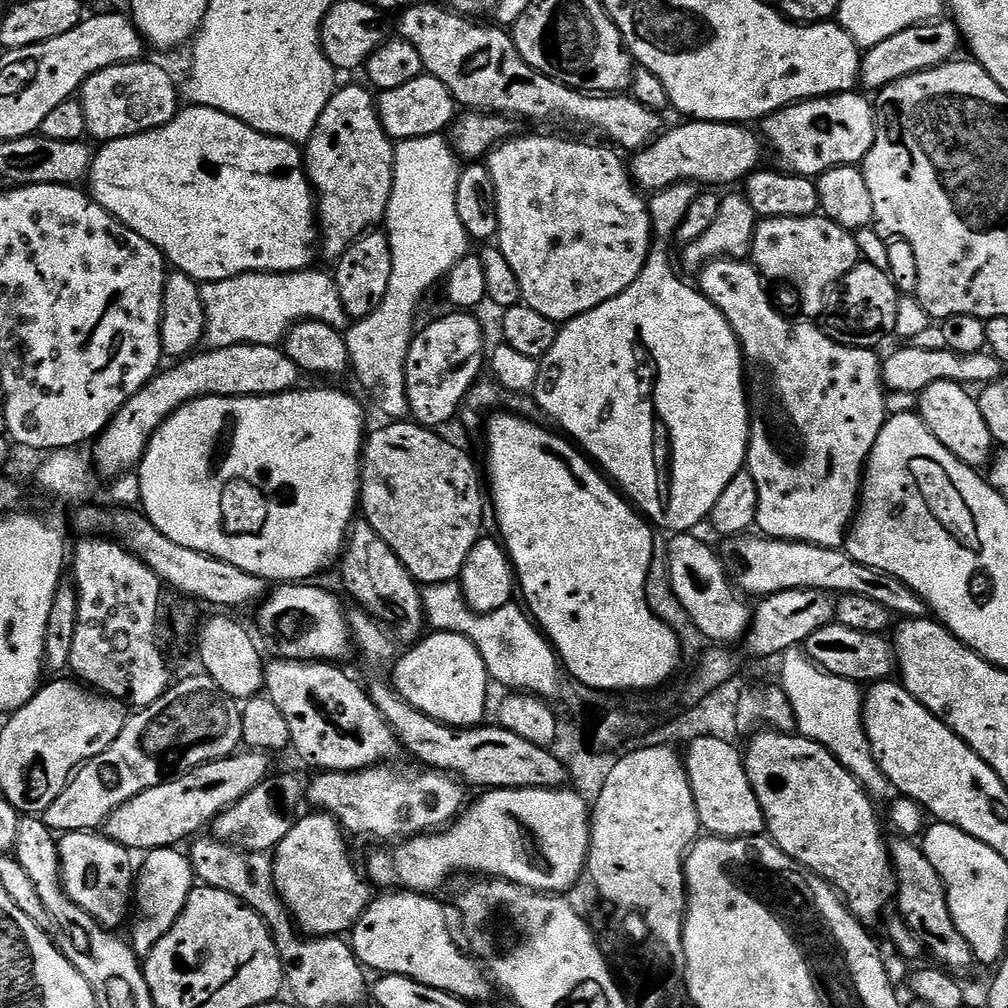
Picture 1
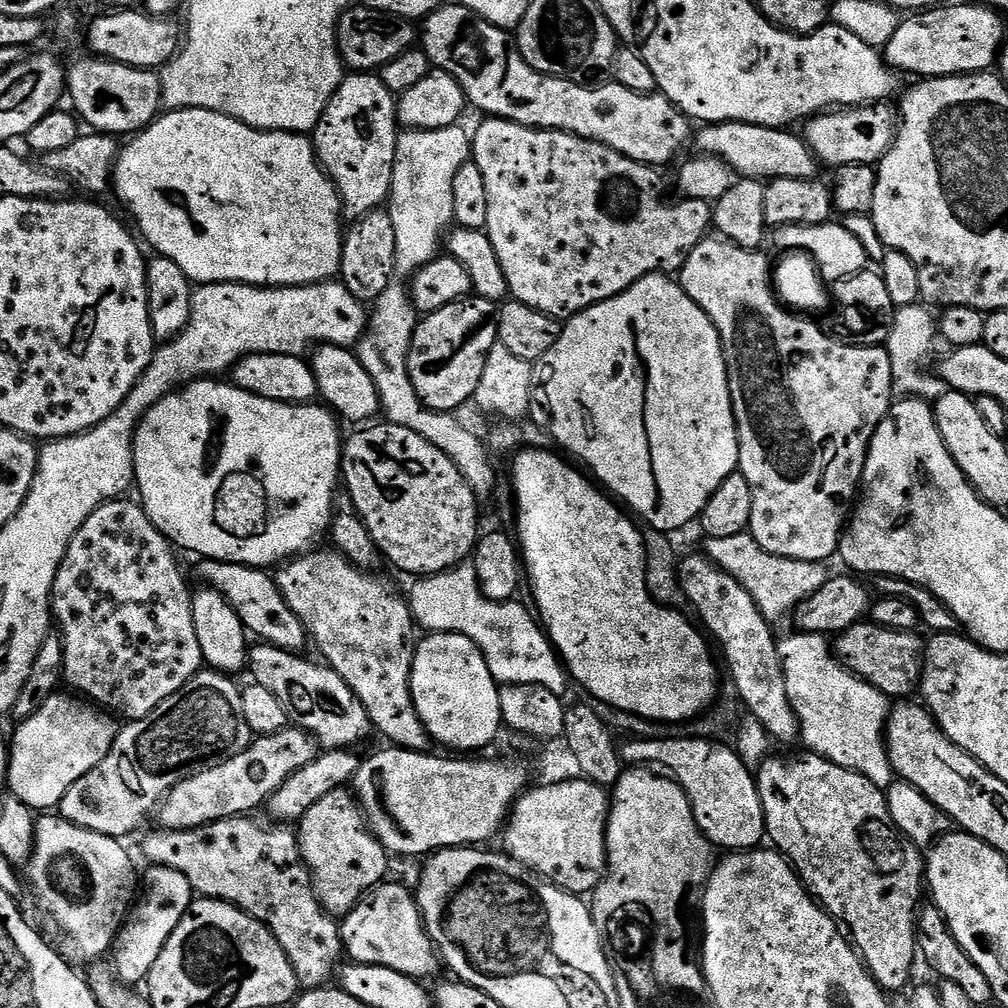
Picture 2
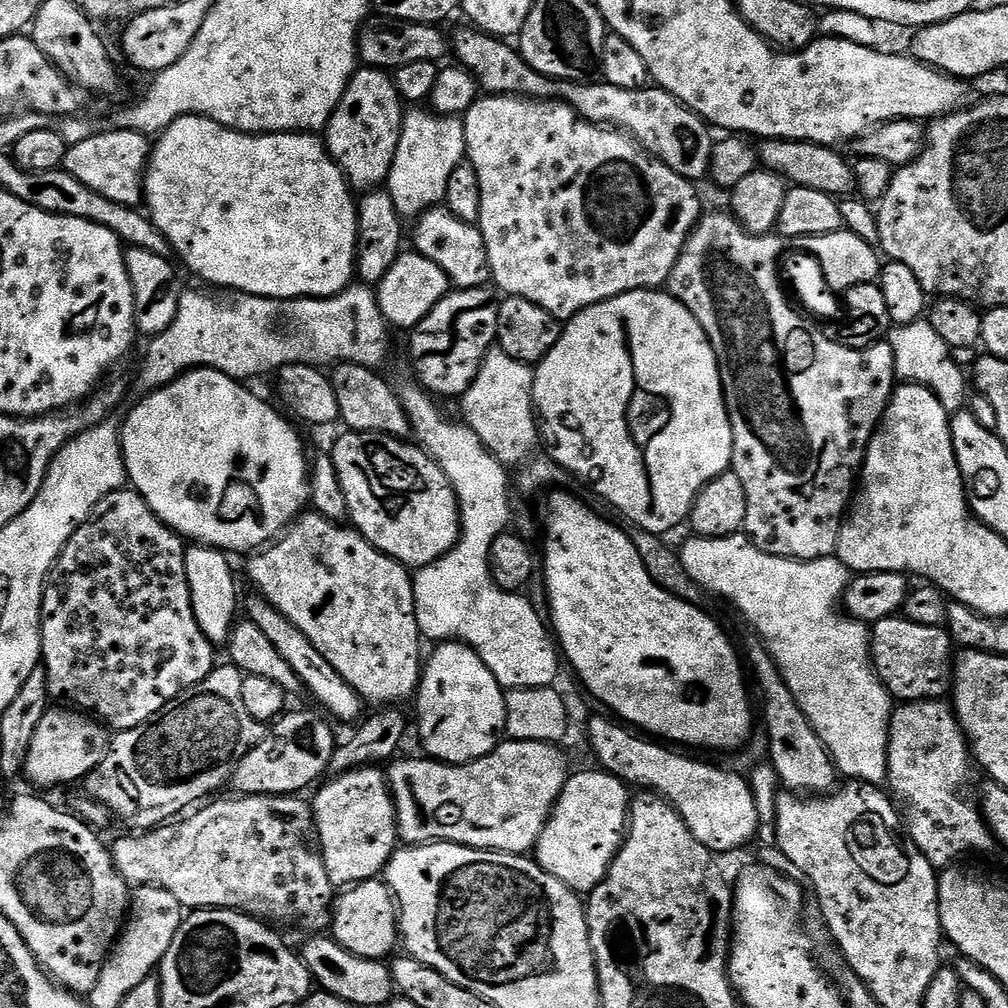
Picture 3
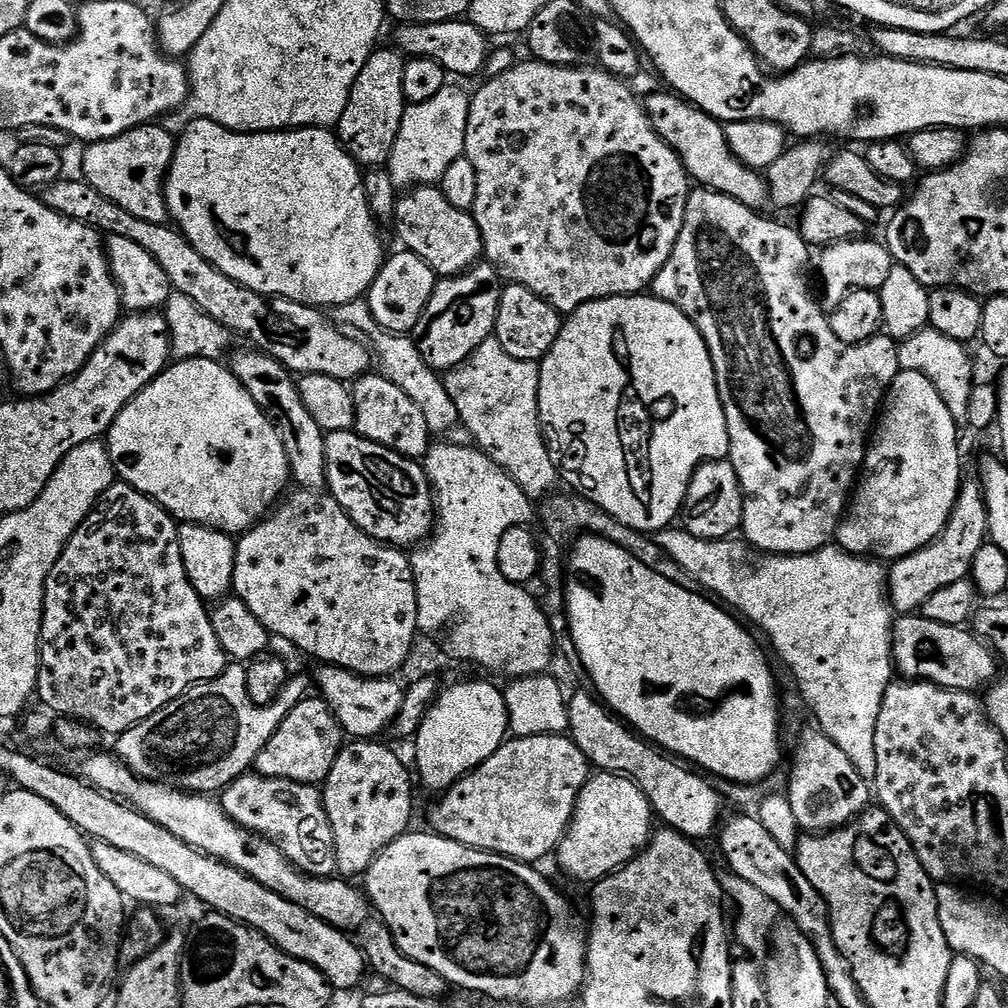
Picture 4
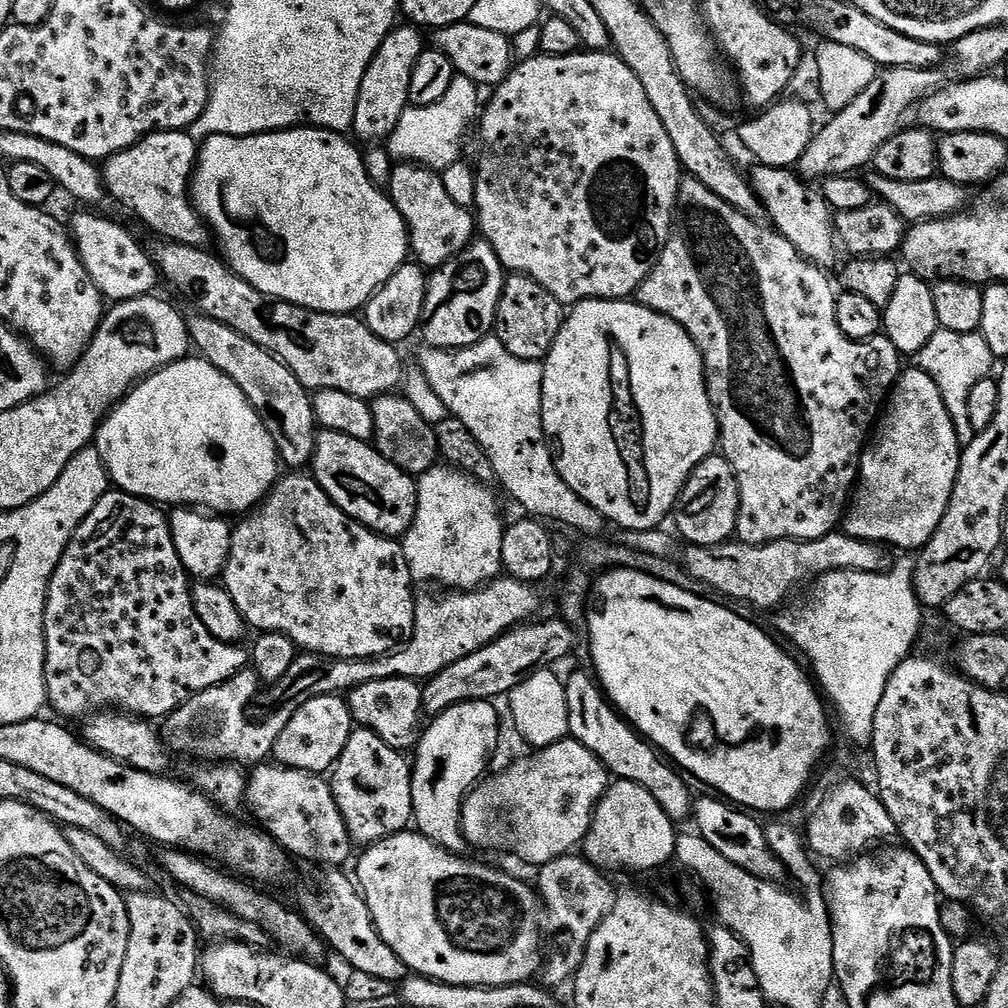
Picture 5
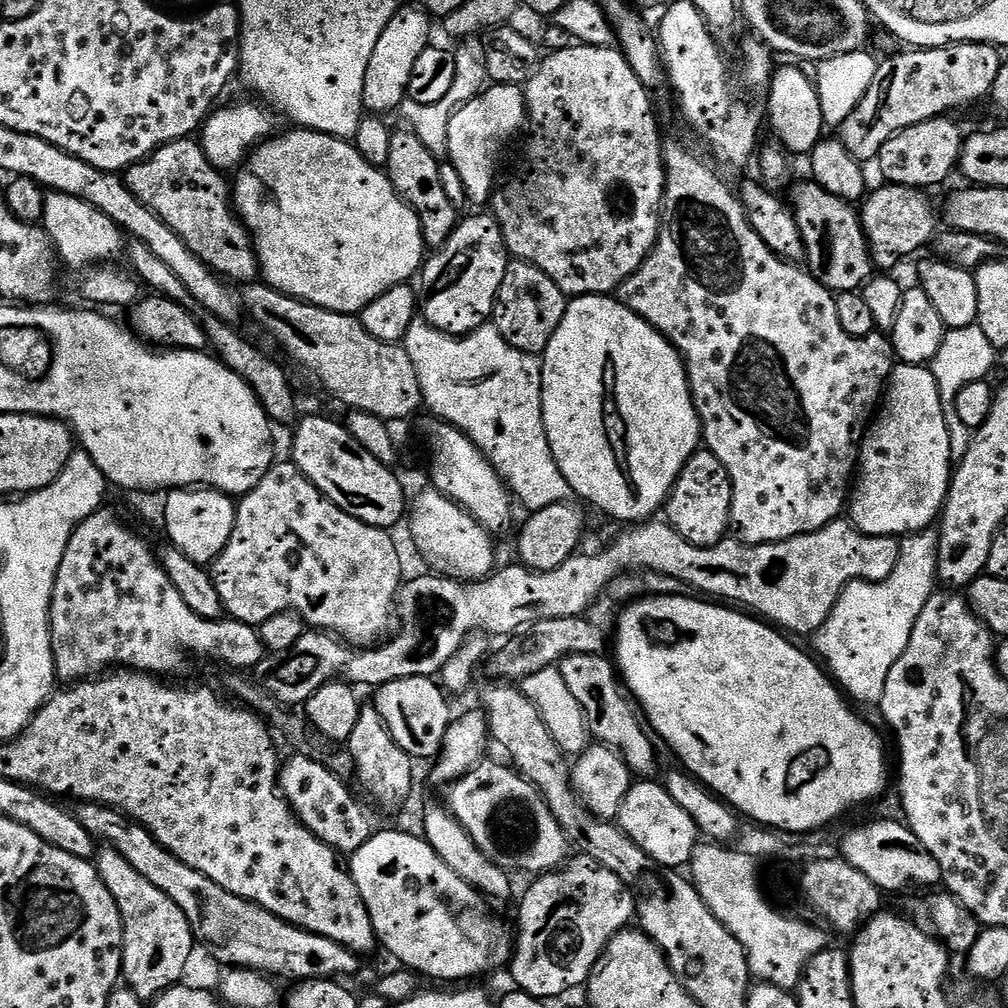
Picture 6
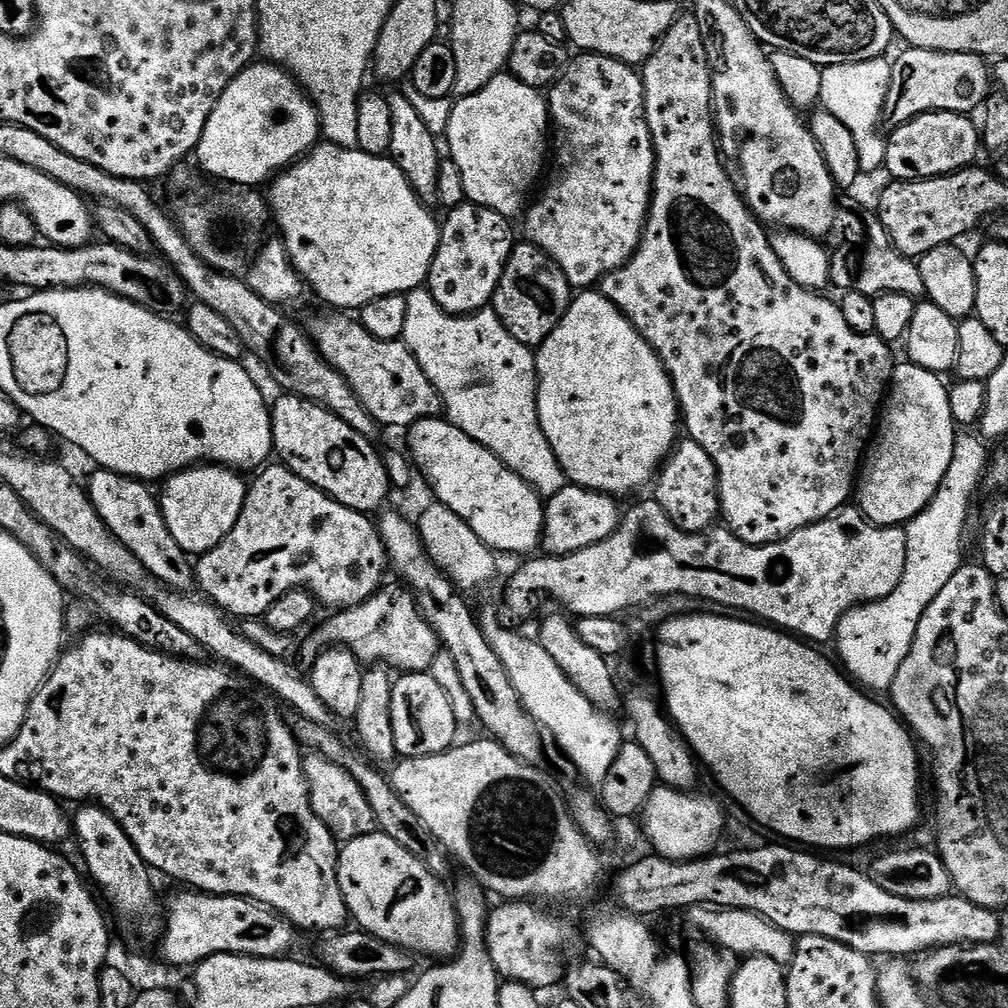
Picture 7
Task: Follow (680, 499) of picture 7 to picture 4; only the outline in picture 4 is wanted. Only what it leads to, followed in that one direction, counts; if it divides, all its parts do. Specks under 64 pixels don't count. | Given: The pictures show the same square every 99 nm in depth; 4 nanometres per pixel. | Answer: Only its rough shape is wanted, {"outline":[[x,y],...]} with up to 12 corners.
{"outline":[[727,458],[690,478],[682,527],[729,539],[744,523],[745,494]]}

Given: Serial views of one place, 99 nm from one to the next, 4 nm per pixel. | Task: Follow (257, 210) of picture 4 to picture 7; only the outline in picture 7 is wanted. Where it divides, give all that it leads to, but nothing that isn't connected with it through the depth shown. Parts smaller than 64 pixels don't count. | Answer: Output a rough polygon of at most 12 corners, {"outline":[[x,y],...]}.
{"outline":[[320,142],[267,185],[333,309],[427,281],[441,225],[391,158]]}

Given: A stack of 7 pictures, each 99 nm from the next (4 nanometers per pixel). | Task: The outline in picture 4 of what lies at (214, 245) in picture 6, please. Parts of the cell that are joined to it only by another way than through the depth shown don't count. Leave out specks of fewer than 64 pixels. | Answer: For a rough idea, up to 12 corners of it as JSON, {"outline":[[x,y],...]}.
{"outline":[[156,122],[87,145],[82,176],[166,224],[177,137]]}

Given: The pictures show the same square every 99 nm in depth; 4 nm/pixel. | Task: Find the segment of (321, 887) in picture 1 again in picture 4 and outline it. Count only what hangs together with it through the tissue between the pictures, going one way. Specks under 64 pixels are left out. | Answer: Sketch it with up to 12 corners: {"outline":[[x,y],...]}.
{"outline":[[375,739],[322,781],[336,872],[363,877],[409,831],[414,776]]}

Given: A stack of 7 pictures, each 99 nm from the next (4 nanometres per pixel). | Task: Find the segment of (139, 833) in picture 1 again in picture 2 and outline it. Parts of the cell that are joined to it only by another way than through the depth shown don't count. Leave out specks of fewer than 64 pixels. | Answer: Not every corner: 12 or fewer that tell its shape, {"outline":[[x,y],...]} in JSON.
{"outline":[[299,726],[187,776],[158,809],[173,832],[263,809],[317,754]]}

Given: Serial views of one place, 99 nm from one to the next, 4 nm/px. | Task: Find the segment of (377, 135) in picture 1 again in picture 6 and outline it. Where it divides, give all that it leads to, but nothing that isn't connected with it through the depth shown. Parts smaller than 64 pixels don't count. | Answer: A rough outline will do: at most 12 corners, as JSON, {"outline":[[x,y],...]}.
{"outline":[[405,6],[386,22],[362,86],[368,114],[395,113],[430,47],[433,17]]}

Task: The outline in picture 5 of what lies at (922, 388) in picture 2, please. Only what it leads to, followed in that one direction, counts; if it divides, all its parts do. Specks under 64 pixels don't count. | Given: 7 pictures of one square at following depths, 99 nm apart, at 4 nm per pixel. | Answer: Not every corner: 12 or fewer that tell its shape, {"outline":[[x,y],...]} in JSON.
{"outline":[[939,327],[918,353],[961,445],[974,435],[966,402],[993,375],[979,331]]}

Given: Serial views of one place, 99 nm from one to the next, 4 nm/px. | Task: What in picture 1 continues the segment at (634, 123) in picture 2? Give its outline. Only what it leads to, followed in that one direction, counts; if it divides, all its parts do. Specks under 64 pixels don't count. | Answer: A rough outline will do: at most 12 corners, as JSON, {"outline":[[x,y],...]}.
{"outline":[[421,2],[399,39],[457,105],[647,148],[661,113],[530,66],[503,27]]}

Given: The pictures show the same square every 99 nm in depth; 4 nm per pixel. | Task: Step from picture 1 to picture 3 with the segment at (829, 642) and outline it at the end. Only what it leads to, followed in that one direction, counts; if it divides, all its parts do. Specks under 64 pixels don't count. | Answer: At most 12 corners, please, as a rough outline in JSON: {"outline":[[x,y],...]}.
{"outline":[[900,614],[871,625],[876,676],[893,701],[949,695],[947,627]]}

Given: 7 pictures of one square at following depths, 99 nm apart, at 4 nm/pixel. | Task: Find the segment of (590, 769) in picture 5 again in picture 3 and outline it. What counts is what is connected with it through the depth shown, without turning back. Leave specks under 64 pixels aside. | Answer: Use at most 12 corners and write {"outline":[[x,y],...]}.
{"outline":[[508,738],[393,759],[399,839],[531,853],[570,775]]}

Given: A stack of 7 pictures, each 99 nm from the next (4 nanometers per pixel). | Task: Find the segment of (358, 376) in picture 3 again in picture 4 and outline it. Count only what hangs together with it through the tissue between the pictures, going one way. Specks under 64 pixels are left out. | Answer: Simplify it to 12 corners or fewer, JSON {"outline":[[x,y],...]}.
{"outline":[[394,382],[351,385],[355,431],[420,462],[434,443],[422,410]]}

